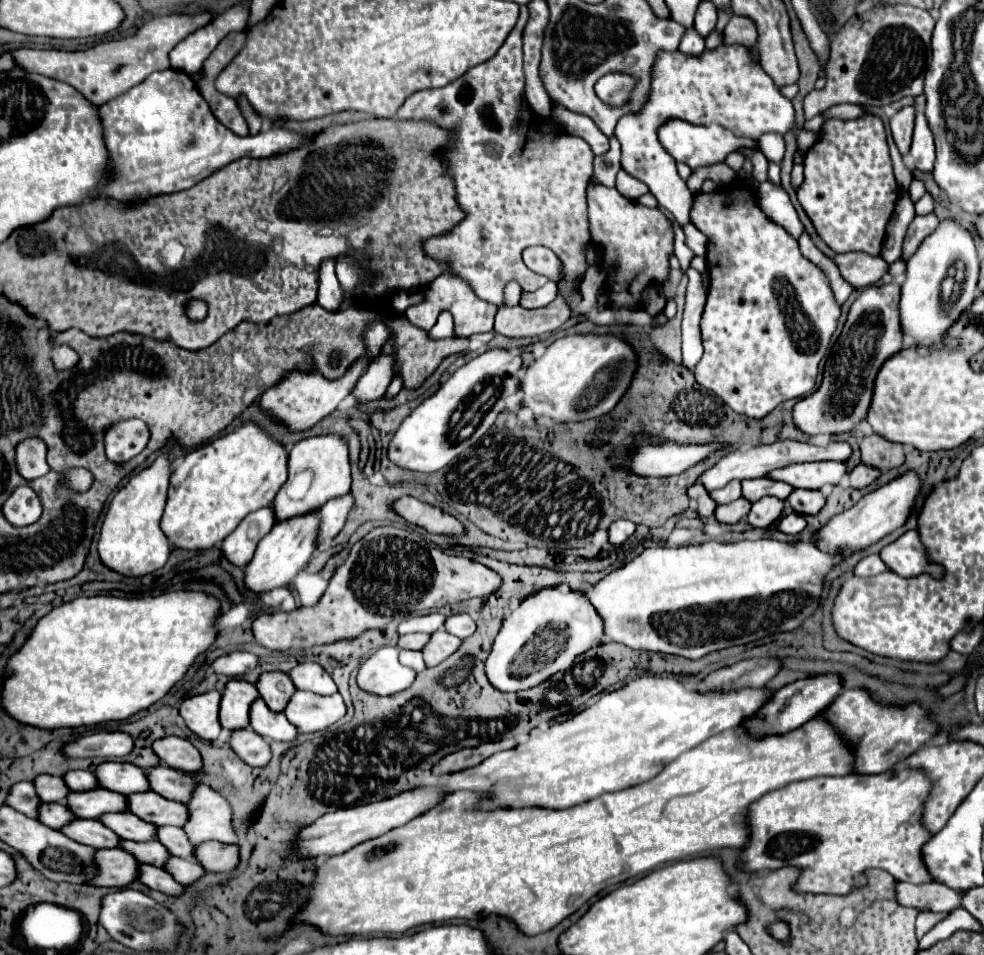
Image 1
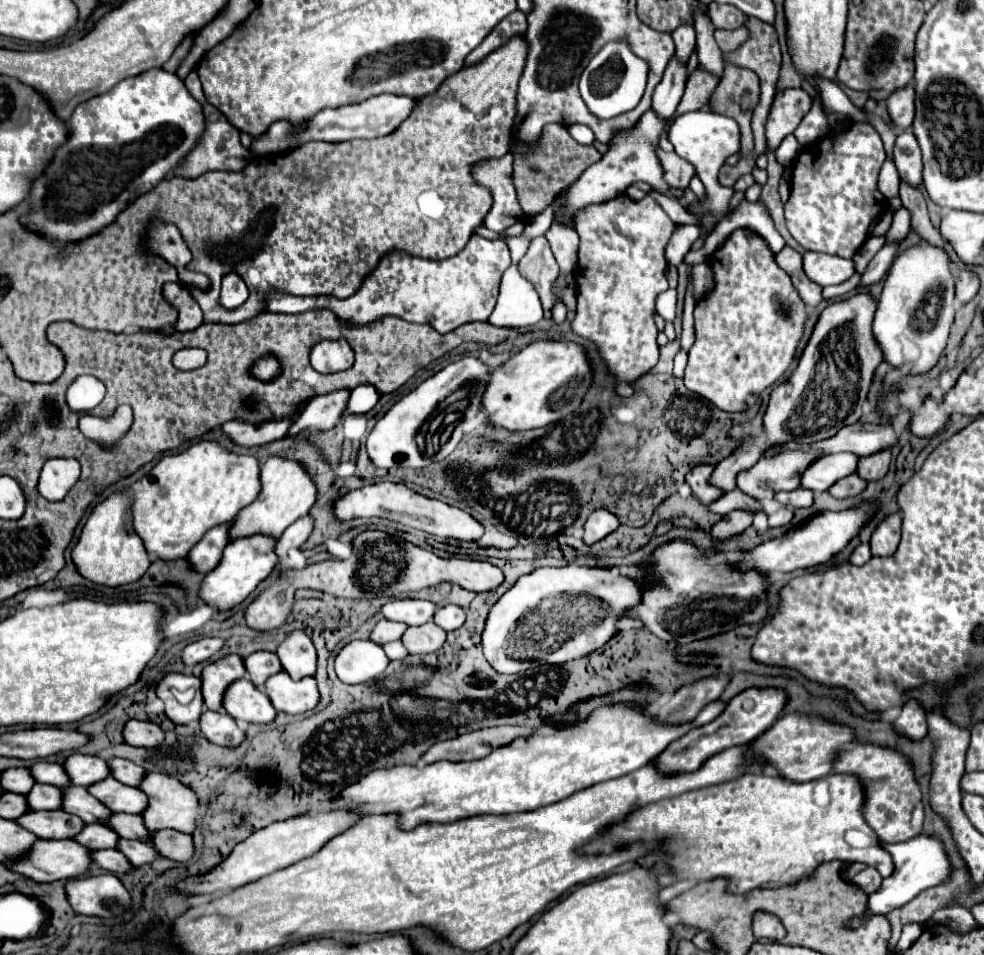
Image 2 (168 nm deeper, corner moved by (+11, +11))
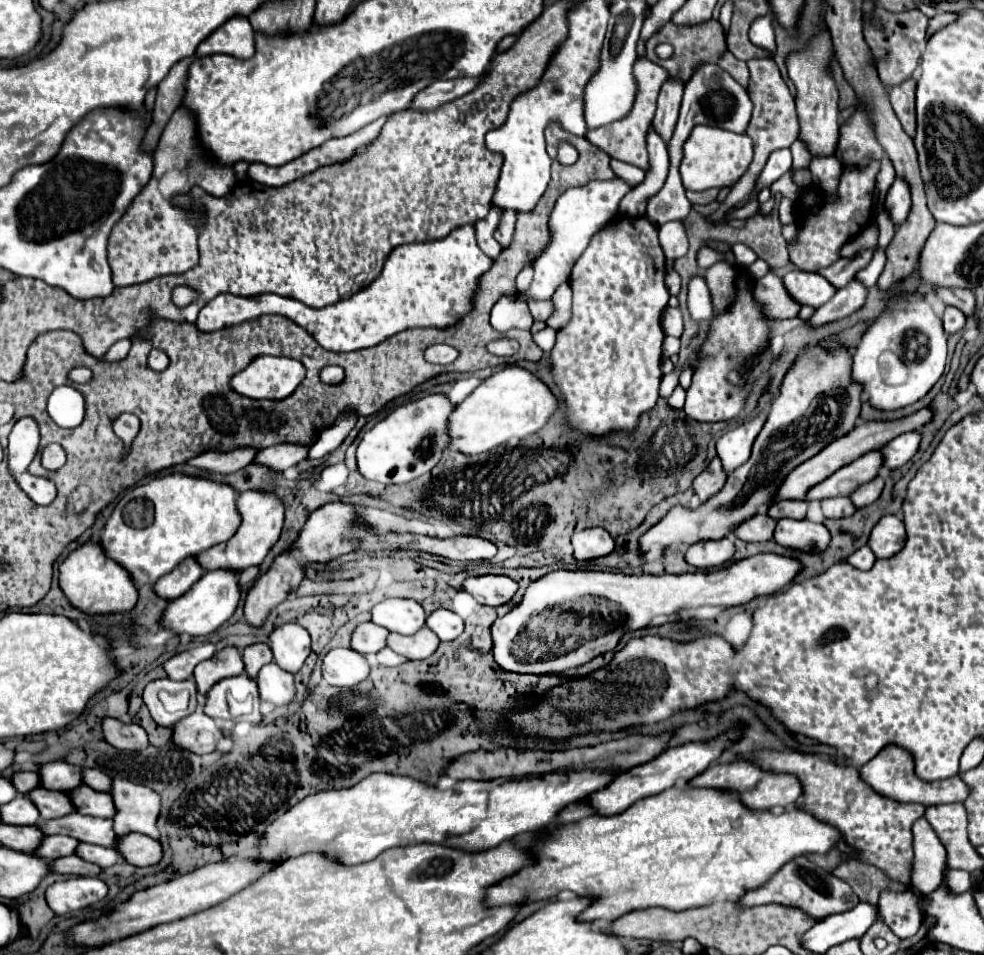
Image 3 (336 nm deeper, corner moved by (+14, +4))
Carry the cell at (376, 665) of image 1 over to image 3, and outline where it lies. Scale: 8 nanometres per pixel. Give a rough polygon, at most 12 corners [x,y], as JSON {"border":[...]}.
{"border":[[334,648],[322,660],[330,686],[352,688],[370,672],[364,656]]}

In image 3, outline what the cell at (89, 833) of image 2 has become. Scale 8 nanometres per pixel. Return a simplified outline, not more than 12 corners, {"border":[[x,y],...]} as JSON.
{"border":[[44,836],[34,854],[44,860],[74,854],[78,840]]}

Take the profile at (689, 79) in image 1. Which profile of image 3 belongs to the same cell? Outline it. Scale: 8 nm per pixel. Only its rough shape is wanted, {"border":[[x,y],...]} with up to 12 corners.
{"border":[[620,178],[566,190],[526,302],[568,282],[590,238],[618,214]]}

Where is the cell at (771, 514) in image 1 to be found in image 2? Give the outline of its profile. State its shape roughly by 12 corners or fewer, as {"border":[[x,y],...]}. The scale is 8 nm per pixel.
{"border":[[727,513],[711,535],[719,541],[737,535],[753,523],[755,513]]}

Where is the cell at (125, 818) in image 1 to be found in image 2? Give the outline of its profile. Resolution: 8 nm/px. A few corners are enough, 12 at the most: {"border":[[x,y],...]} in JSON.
{"border":[[85,787],[63,789],[63,811],[85,823],[113,815]]}

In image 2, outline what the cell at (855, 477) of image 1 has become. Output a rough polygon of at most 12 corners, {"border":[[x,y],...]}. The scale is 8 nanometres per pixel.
{"border":[[857,473],[837,481],[829,489],[833,497],[843,499],[859,495],[867,485]]}

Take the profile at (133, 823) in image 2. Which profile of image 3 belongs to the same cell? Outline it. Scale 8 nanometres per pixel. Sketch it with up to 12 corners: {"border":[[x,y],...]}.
{"border":[[82,816],[40,820],[44,834],[114,848],[112,820]]}

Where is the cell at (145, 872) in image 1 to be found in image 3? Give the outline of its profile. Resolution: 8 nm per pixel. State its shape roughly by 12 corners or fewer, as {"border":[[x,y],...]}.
{"border":[[76,854],[50,860],[56,874],[98,876],[96,864],[80,860]]}

